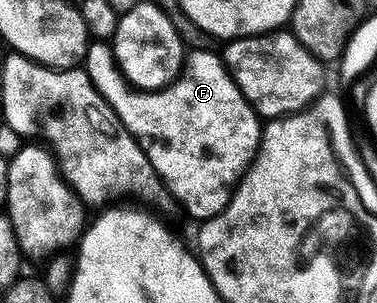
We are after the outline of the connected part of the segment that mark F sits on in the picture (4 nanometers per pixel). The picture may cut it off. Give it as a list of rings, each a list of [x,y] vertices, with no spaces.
[[[91,42],[87,45],[85,70],[93,82],[93,86],[105,98],[105,102],[117,114],[141,150],[149,158],[153,170],[159,175],[167,191],[180,204],[195,222],[213,218],[231,201],[231,195],[239,184],[239,179],[247,173],[247,167],[259,149],[259,140],[263,137],[261,117],[251,107],[231,77],[224,64],[222,55],[216,52],[186,53],[182,69],[170,84],[154,90],[133,88],[123,76],[119,64],[115,60],[115,49],[107,42]]]

